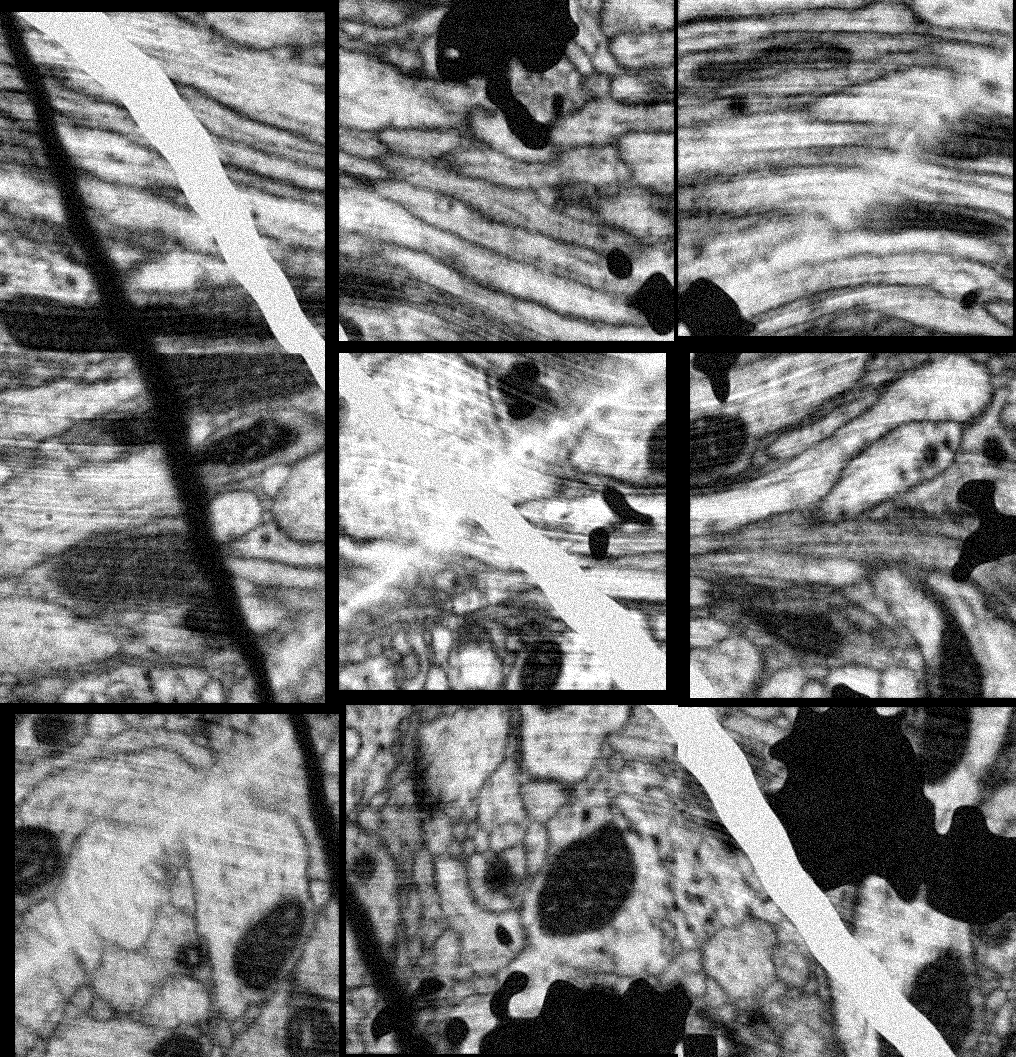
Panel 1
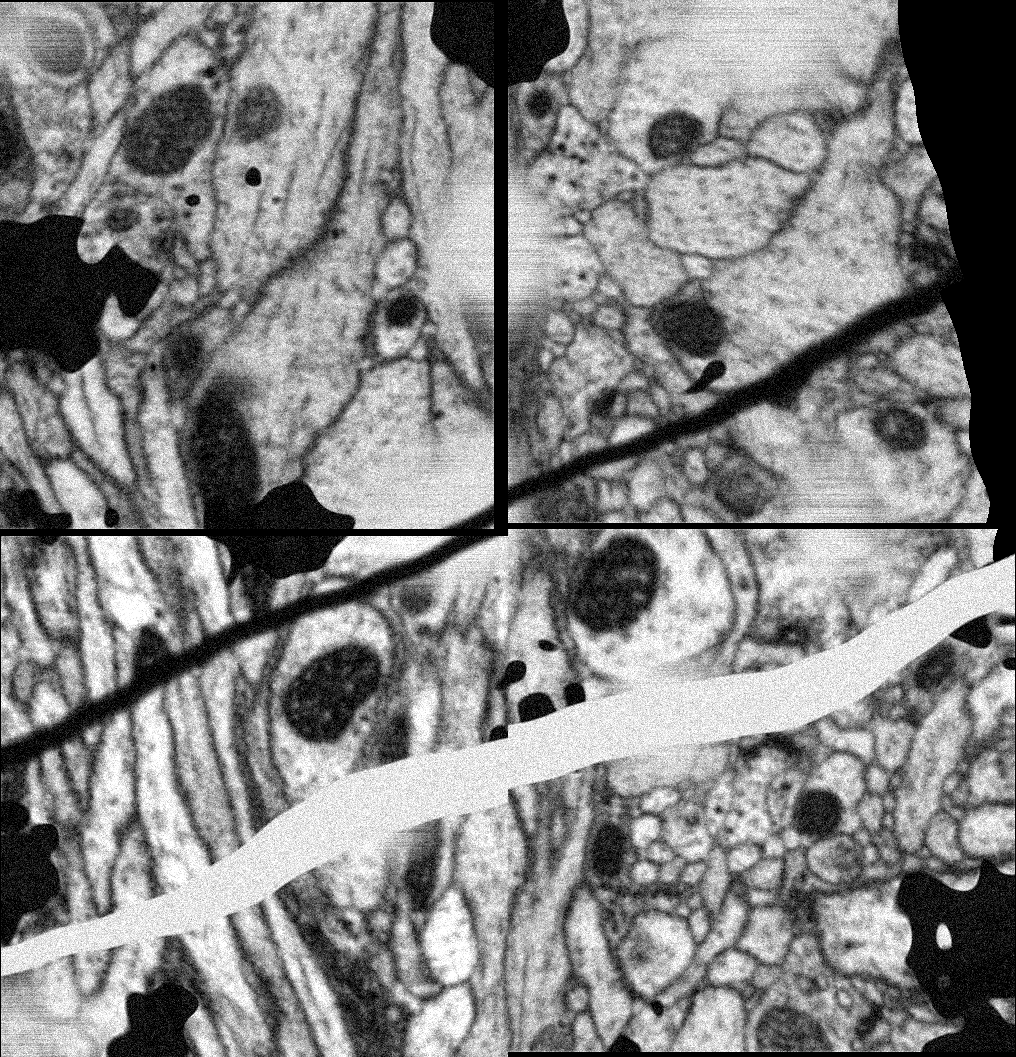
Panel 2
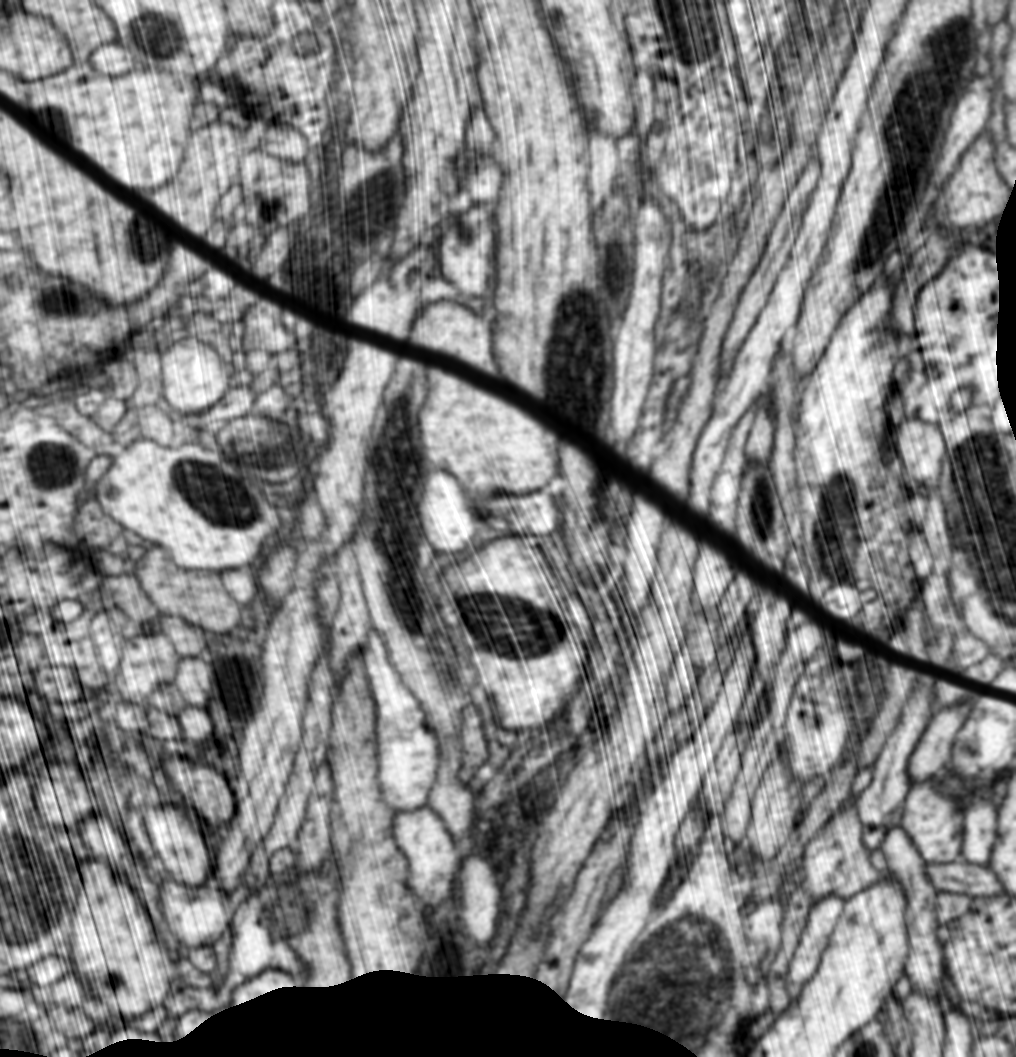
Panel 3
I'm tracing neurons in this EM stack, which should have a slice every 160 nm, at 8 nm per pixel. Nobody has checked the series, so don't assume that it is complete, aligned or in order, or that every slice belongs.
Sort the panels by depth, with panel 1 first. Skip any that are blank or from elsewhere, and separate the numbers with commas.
1, 3, 2

